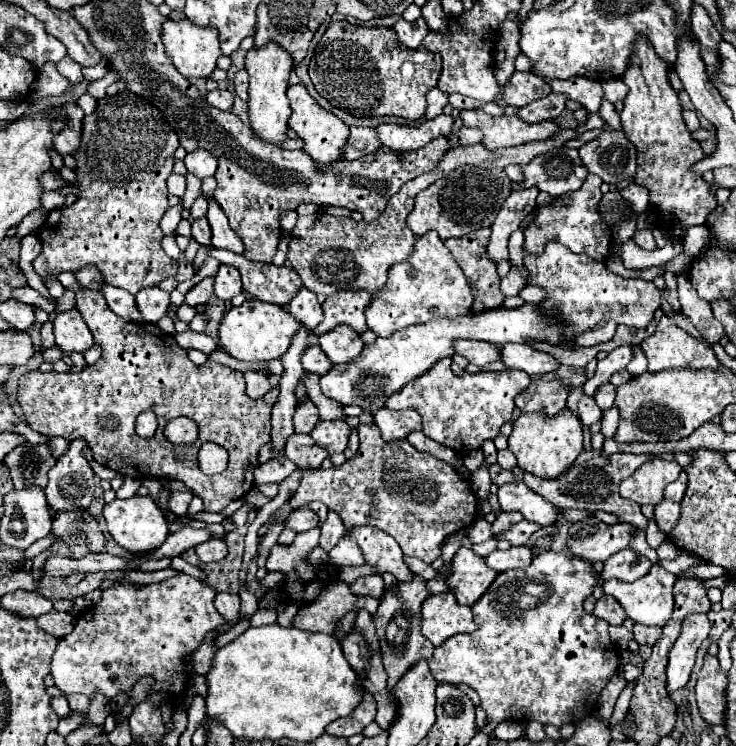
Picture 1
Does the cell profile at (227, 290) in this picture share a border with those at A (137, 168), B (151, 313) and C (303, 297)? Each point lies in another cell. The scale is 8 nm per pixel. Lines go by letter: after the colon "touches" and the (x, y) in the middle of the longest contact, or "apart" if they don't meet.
A: apart
B: apart
C: apart

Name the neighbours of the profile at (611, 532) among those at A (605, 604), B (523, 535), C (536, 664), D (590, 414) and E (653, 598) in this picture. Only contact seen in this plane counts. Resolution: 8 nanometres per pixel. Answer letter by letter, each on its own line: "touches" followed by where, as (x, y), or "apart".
A: apart
B: apart
C: touches (582, 558)
D: apart
E: apart

